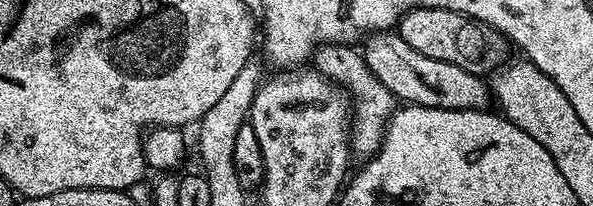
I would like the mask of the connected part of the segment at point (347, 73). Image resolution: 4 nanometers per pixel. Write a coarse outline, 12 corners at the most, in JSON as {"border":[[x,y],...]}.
{"border":[[354,45],[312,65],[352,98],[353,152],[377,153],[396,99]]}

